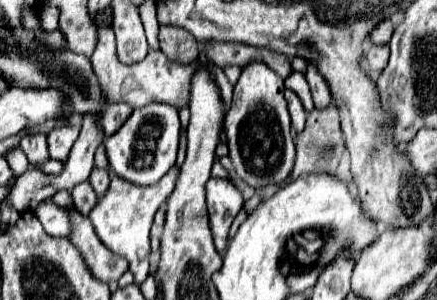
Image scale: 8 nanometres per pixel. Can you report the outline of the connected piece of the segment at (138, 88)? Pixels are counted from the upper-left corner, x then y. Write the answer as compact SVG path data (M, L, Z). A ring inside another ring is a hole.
M99 27L99 45L91 55L91 65L99 79L101 99L105 101L105 105L113 105L113 103L147 105L147 101L165 101L175 107L183 107L185 103L189 103L189 81L191 81L191 73L195 71L193 65L179 65L167 61L167 57L161 51L153 51L153 49L143 61L125 65L117 59L117 53L113 49L113 29Z

